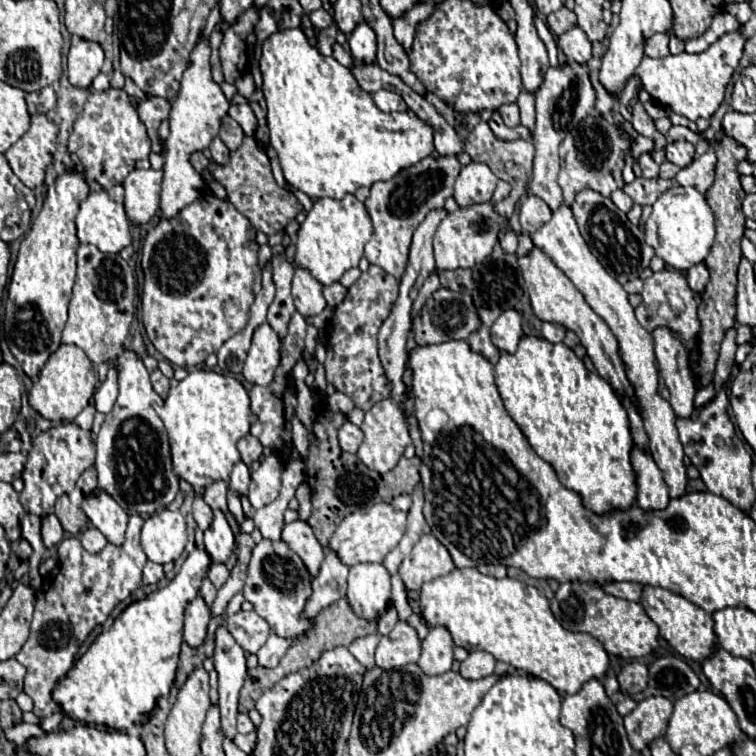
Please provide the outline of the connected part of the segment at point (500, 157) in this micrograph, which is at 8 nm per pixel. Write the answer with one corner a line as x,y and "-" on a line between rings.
480,122
468,136
466,140
466,148
464,148
474,162
486,162
488,168
502,180
506,180
510,186
512,186
512,192
506,200
494,204
496,206
496,212
500,216
506,216
510,218
512,210
514,210
514,204
518,202
518,198
528,190
528,182
530,182
530,172
532,172
532,160
534,160
534,146
532,142
528,140
514,140
514,142
504,142
504,140
498,140
490,126
486,122

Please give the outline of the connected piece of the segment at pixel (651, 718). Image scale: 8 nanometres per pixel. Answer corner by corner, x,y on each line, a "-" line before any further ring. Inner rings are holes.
650,696
638,702
638,706
628,716
624,716
624,728
632,748
646,754
652,740
664,738
670,714
672,702
664,696

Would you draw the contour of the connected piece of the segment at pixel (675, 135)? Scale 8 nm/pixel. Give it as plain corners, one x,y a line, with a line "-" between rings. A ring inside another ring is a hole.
672,126
672,128
668,130
666,138
668,138
668,142
686,140
686,142
692,142
692,144
696,144
696,142
700,140
700,136
698,136
698,134
694,134
694,132
692,132
690,128
686,128
686,126

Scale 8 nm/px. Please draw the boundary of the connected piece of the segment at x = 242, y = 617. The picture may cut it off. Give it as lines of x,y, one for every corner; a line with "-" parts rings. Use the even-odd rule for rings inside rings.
236,612
228,616
228,632
246,652
256,654
270,636
268,622
260,618
256,612

